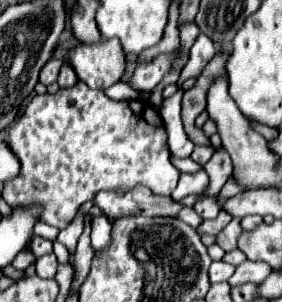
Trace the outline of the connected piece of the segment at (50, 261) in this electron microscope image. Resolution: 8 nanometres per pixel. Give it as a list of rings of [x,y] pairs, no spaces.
[[[54,253],[44,255],[36,261],[36,274],[43,279],[53,279],[58,267],[57,257]]]

